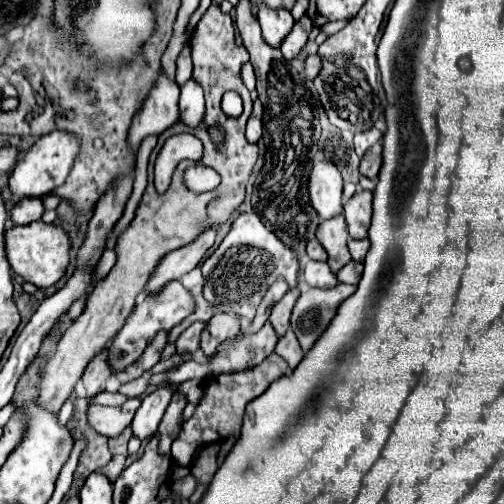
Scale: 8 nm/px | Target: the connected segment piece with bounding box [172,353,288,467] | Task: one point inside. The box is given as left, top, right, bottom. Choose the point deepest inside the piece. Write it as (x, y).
(219, 413)

